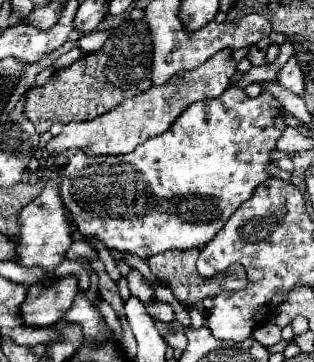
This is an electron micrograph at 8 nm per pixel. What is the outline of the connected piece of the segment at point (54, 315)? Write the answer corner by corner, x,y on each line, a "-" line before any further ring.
69,274
53,282
53,286
33,284
29,286
27,300
21,306
21,318
29,326
53,326
71,308
79,292
77,276

